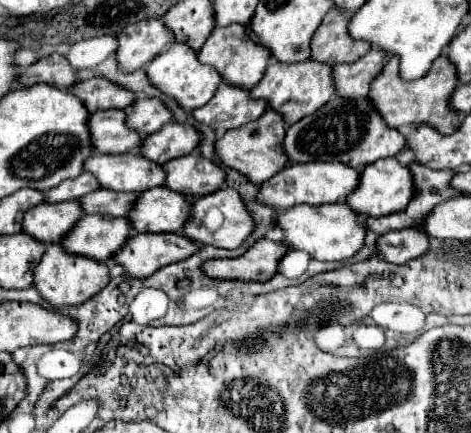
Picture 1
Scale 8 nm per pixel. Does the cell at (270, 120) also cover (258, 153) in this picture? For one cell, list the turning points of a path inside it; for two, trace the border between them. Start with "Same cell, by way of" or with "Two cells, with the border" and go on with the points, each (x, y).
Same cell, by way of (266, 135)

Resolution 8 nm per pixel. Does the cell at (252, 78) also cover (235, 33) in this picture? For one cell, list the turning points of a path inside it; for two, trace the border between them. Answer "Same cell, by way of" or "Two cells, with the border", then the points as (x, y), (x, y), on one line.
Same cell, by way of (243, 54)

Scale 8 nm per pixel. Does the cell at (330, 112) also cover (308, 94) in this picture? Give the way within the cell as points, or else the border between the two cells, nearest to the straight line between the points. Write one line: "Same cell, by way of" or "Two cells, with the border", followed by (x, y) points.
Two cells, with the border (287, 127), (303, 119), (303, 117), (313, 114), (318, 108), (328, 103), (329, 99), (336, 94)

